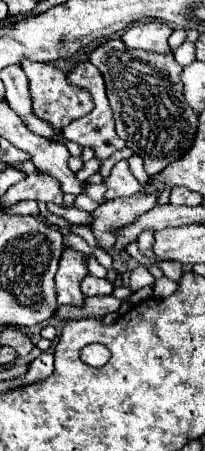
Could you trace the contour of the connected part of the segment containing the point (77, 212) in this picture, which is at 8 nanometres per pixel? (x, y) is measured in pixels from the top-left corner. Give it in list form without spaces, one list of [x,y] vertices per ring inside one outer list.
[[[48,203],[46,205],[48,207],[48,213],[52,213],[52,215],[56,215],[56,217],[62,217],[62,219],[66,219],[68,223],[86,223],[86,225],[90,225],[90,221],[92,221],[92,217],[90,217],[90,213],[88,211],[82,211],[82,209],[58,209],[54,203]]]

